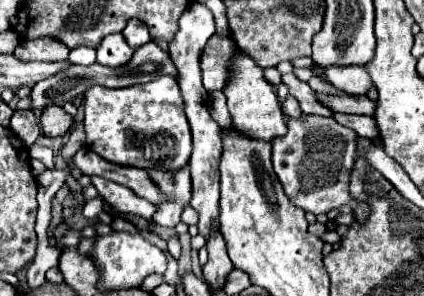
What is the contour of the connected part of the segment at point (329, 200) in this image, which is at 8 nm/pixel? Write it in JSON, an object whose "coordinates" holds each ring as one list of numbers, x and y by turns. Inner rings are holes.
{"coordinates":[[300,116,288,118,288,132,272,140,272,164,274,172,288,196,288,200,312,214,328,214,342,206,350,206,360,224,370,216,370,204,358,202,350,196,350,172,356,160,358,134,332,118,324,116]]}

